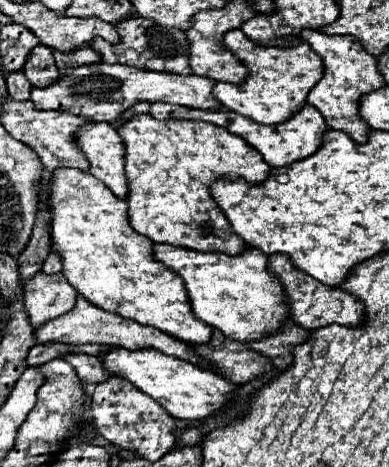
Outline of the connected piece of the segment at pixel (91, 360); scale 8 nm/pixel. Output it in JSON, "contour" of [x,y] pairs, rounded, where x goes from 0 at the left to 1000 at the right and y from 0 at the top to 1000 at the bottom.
{"contour":[[[172,758],[162,767],[167,775],[183,775],[203,801],[203,809],[224,822],[254,822],[280,809],[280,801],[265,792],[260,771],[249,762],[224,762],[224,758]]]}

